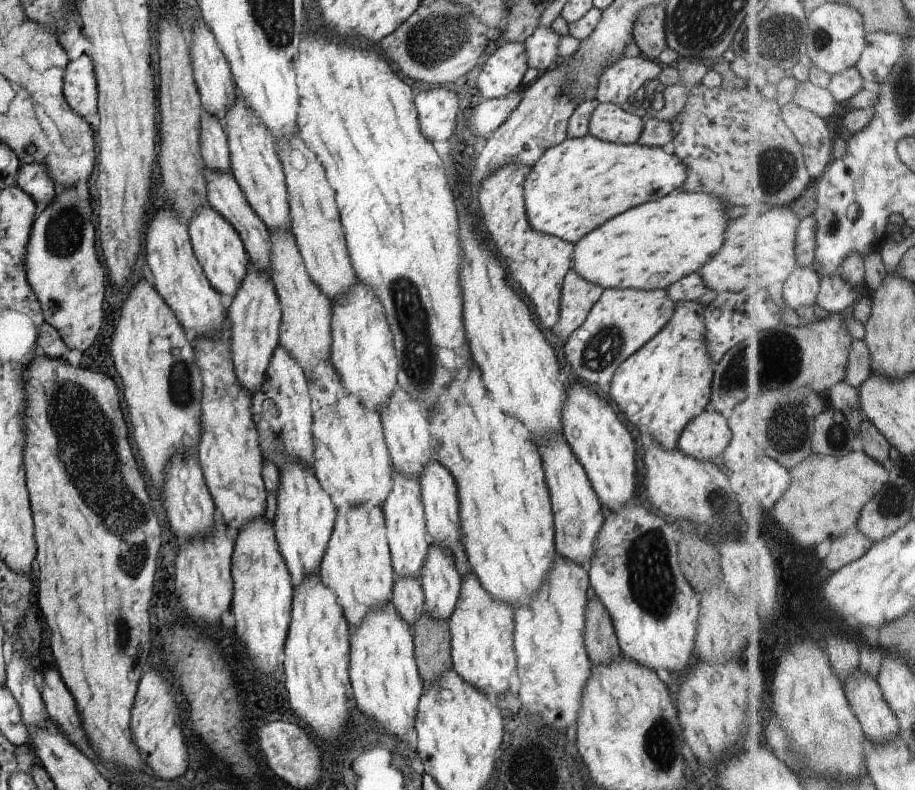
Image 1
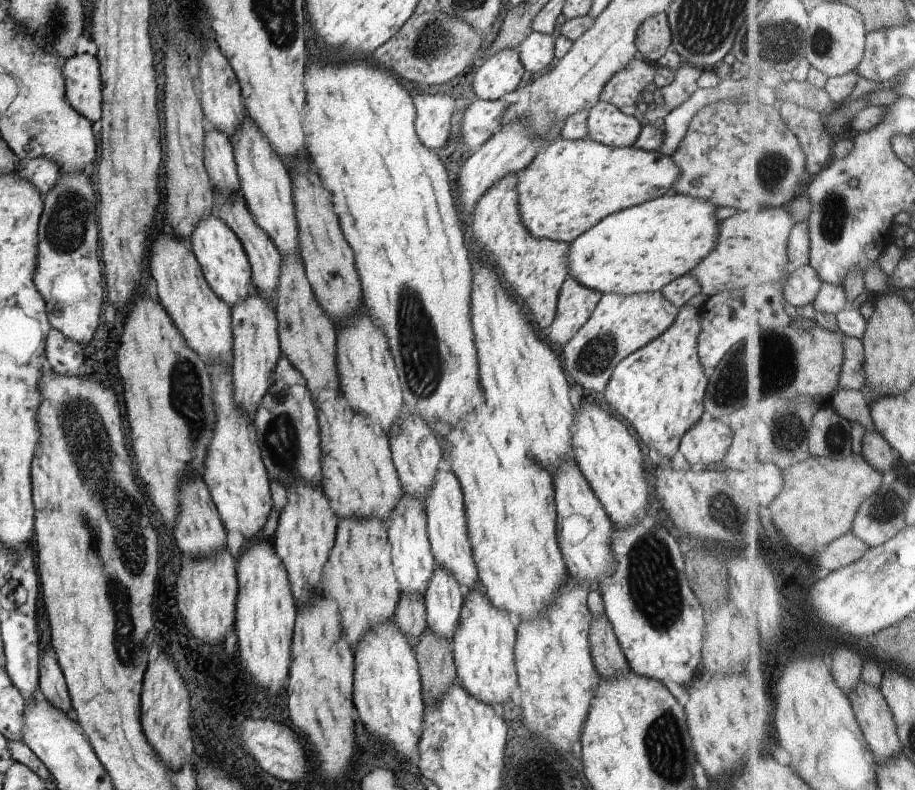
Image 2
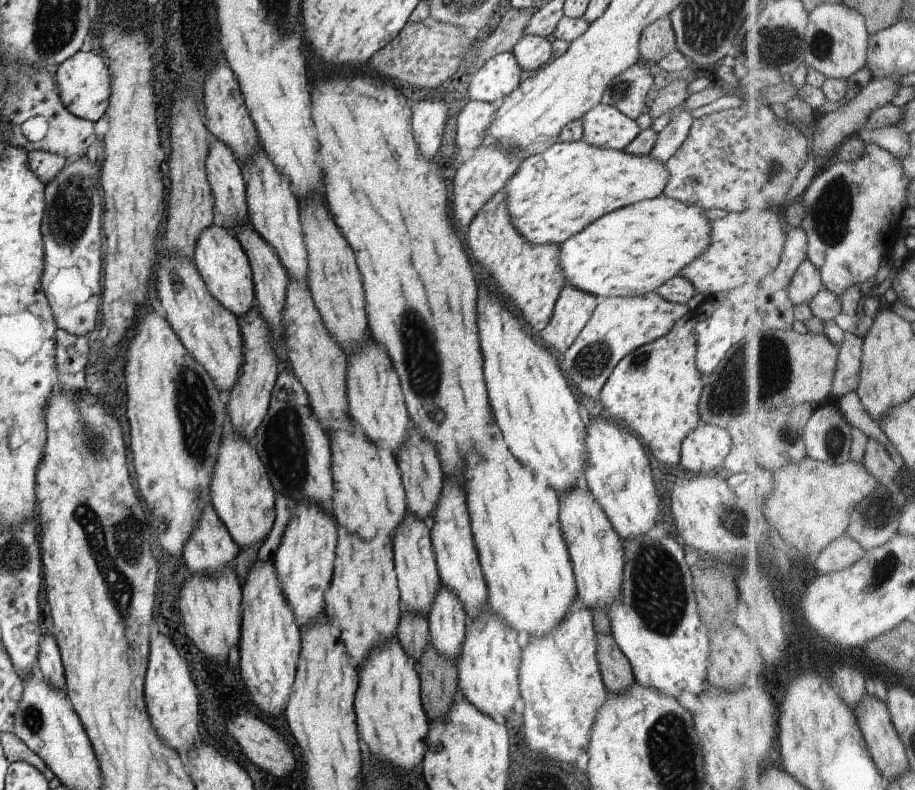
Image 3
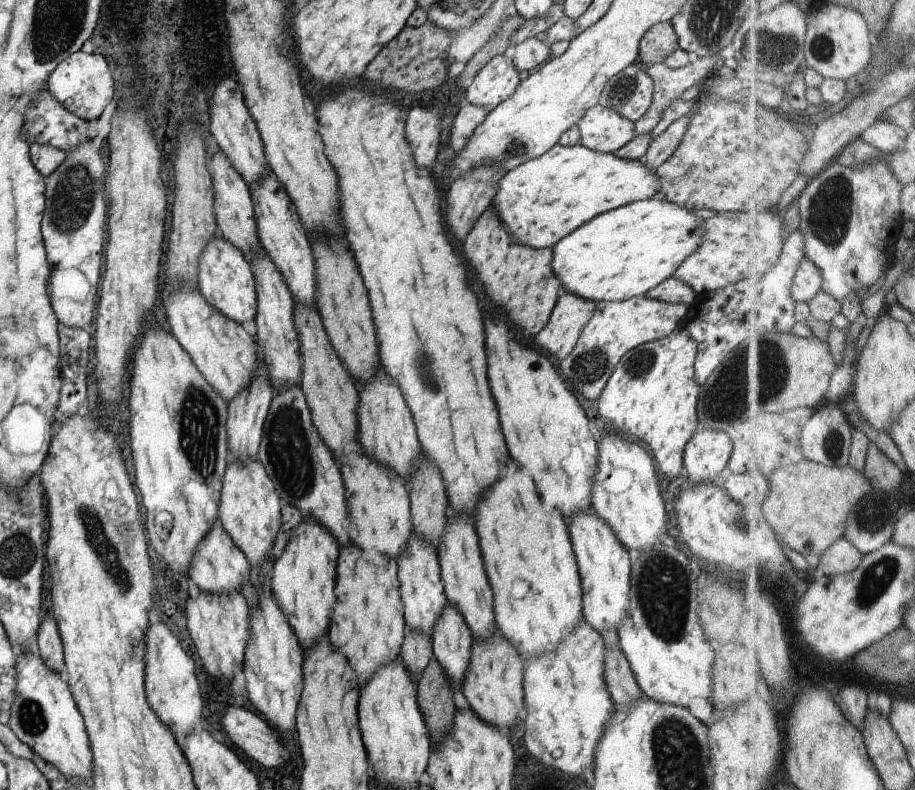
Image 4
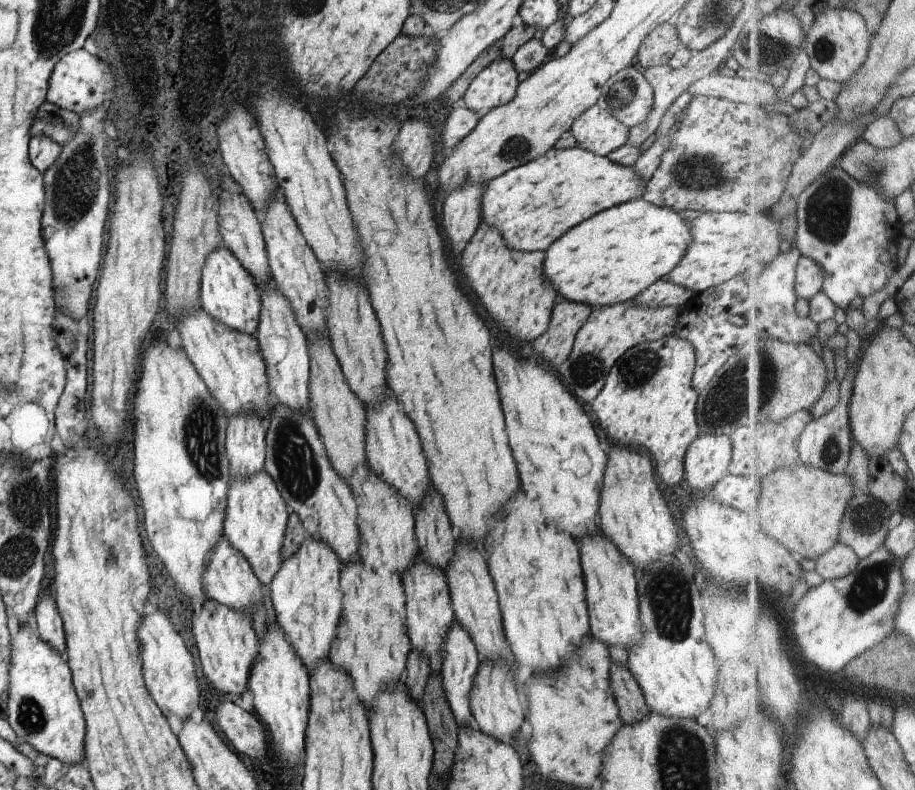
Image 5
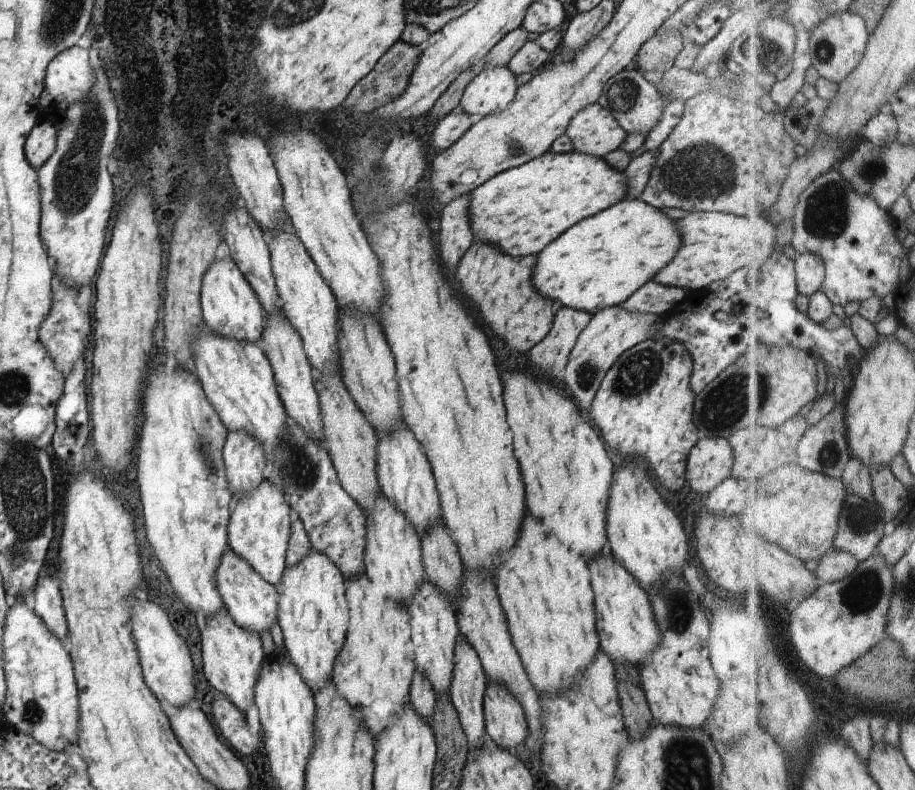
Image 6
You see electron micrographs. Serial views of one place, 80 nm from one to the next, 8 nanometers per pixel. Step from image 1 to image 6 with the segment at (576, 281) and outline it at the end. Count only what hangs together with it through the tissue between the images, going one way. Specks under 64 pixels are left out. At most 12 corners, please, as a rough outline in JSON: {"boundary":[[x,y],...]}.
{"boundary":[[561,305],[531,362],[559,384],[570,351],[591,315]]}

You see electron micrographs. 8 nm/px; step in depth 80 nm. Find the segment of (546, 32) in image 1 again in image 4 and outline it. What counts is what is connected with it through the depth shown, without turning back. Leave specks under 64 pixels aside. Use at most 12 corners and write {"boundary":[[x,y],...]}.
{"boundary":[[530,37],[511,48],[520,72],[533,72],[552,57],[549,44]]}

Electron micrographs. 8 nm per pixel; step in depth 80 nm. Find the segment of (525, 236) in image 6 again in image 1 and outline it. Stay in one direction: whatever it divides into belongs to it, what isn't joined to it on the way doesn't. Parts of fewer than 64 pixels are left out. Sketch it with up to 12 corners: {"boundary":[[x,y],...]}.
{"boundary":[[590,133],[546,150],[532,228],[577,243],[682,188],[663,147]]}

